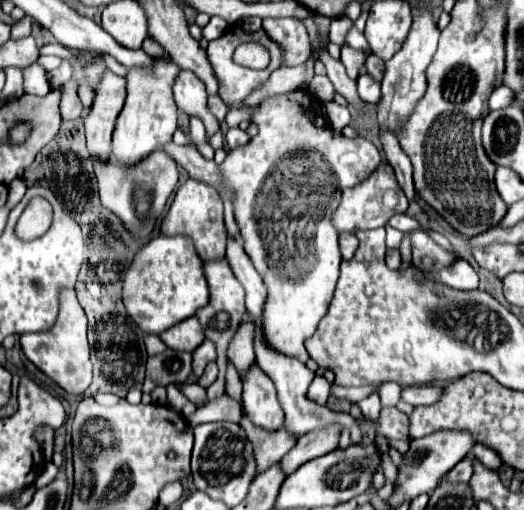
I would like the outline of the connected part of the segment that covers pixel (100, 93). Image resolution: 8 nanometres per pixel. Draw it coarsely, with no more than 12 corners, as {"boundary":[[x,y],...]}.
{"boundary":[[108,71],[84,119],[92,161],[110,159],[126,79]]}

